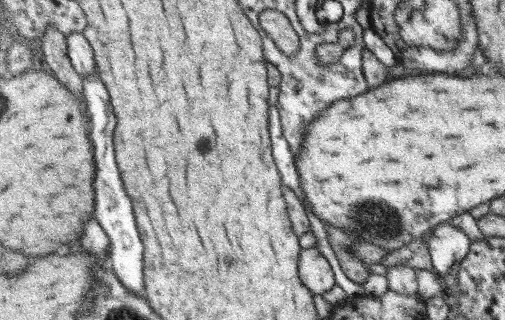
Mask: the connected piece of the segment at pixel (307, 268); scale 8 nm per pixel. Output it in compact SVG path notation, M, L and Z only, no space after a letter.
M316 247L302 249L298 268L303 283L313 294L323 295L325 291L331 291L337 283L329 261Z

